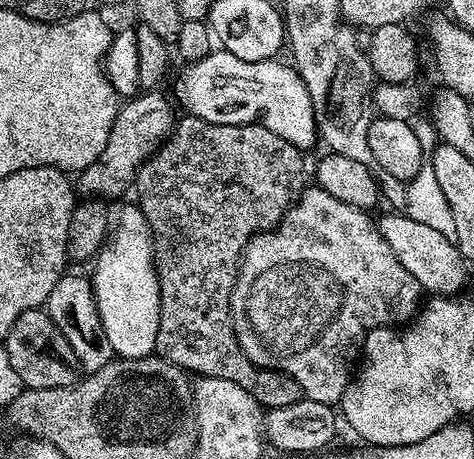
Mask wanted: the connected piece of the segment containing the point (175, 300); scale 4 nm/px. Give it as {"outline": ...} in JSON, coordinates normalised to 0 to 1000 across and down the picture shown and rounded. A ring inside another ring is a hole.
{"outline":[[[388,248],[369,264],[361,294],[297,359],[283,394],[283,420],[287,418],[289,431],[295,434],[289,436],[291,449],[321,503],[321,566],[329,573],[329,603],[338,617],[338,699],[333,702],[329,767],[399,815],[477,824],[477,832],[502,832],[502,841],[511,841],[511,850],[530,858],[559,891],[620,885],[620,876],[643,869],[643,858],[629,841],[629,832],[620,832],[620,824],[568,802],[544,800],[498,756],[498,732],[489,723],[489,627],[498,619],[502,577],[506,560],[515,556],[517,532],[549,505],[574,503],[591,486],[610,451],[624,442],[633,420],[641,416],[646,407],[641,340],[643,333],[622,322],[612,309],[603,309],[603,301],[586,301],[586,292],[561,283],[549,270],[454,270],[416,253]]]}

